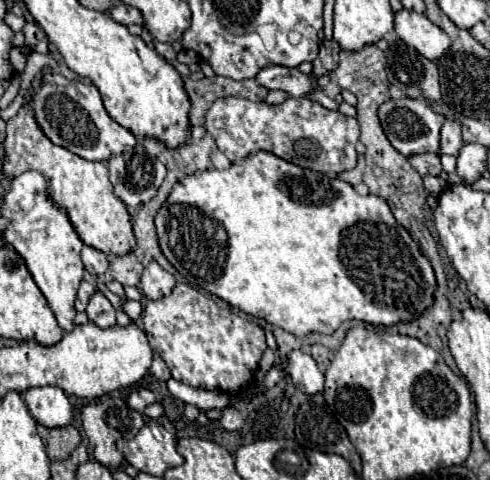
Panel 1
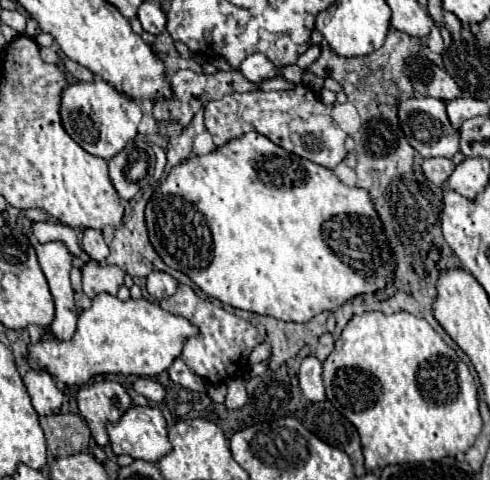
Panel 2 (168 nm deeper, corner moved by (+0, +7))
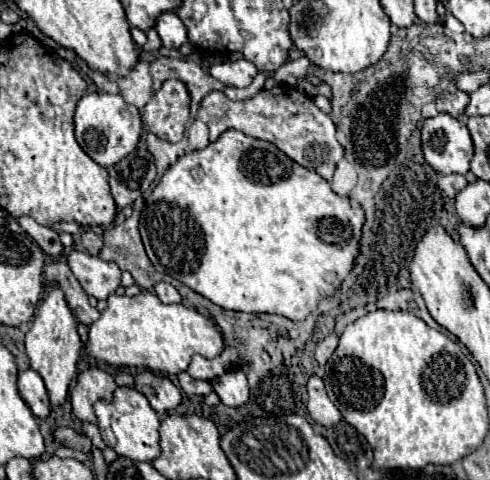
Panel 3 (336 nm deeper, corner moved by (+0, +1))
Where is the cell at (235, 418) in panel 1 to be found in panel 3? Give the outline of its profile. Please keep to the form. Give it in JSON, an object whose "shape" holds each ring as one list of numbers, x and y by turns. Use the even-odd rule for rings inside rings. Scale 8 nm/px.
{"shape":[[231,369,213,381,213,391,227,407,241,407,249,401,249,385,241,369]]}

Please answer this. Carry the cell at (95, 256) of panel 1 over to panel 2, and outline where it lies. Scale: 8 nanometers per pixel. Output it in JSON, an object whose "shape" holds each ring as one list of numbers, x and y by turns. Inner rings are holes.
{"shape":[[85,229,83,239,81,239,81,247,91,259,95,259,99,263,105,263,107,255,109,255,109,247,103,241,101,231,97,231,97,229]]}

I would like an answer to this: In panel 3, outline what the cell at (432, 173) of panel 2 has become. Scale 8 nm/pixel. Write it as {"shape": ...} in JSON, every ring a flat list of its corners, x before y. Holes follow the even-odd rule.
{"shape":[[437,175,437,187,447,195,447,197,455,197,455,193,459,189,463,189,467,185,463,175]]}

